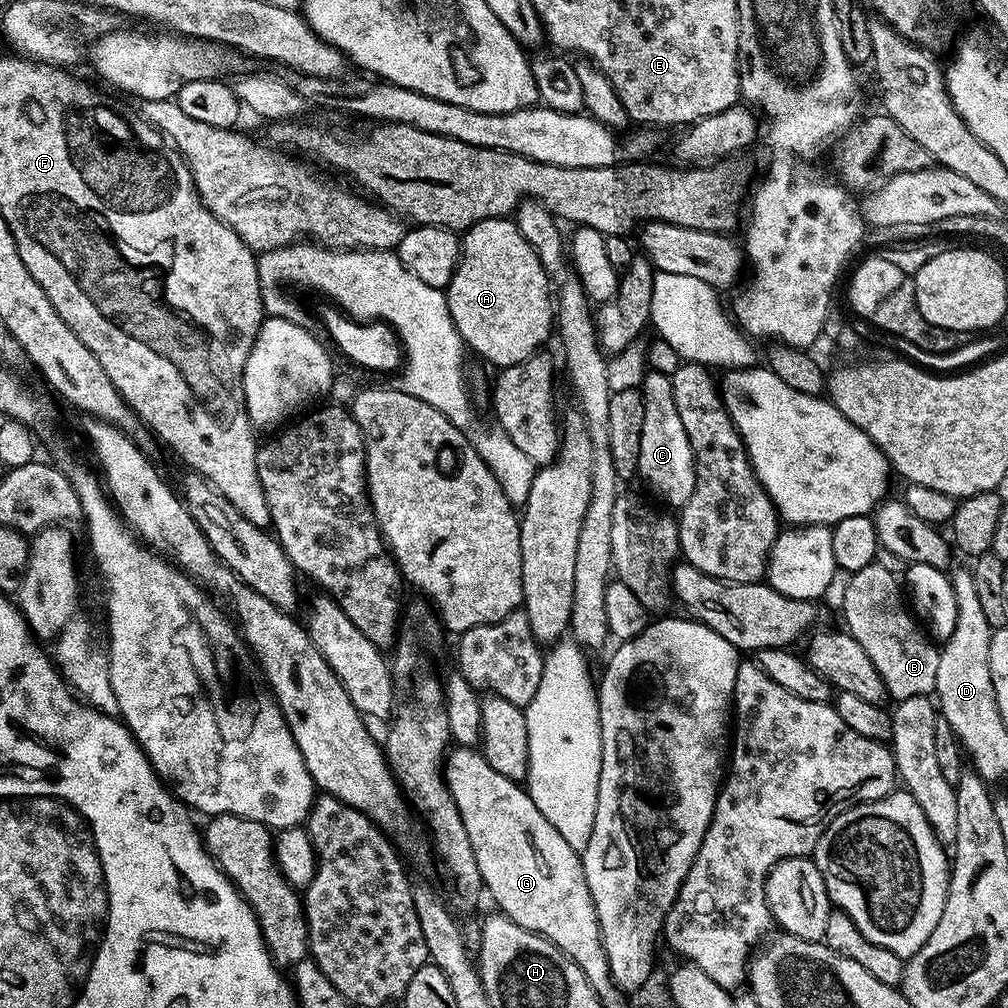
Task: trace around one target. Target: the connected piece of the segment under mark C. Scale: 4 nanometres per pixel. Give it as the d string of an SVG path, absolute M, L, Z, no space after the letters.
M647 371L644 375L640 391L643 394L643 410L645 417L642 418L641 449L638 456L639 470L637 475L643 479L666 503L681 508L689 501L696 485L696 467L693 466L693 451L690 448L689 435L682 425L679 417L678 406L674 401L674 390L671 377L665 373Z

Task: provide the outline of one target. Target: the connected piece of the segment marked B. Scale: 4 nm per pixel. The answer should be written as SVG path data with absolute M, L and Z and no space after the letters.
M873 562L862 570L851 573L842 615L848 623L847 633L866 650L867 657L881 675L893 701L899 702L915 696L931 697L935 693L940 648L933 643L929 633L910 611L901 581L900 584L896 581L896 576L890 569L883 568L880 562Z

